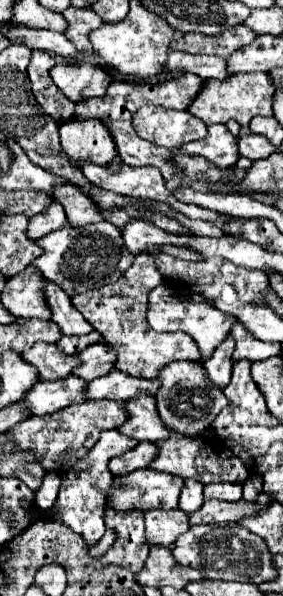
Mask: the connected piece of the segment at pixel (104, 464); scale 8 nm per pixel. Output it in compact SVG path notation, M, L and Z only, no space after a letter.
M116 429L100 433L98 443L86 453L86 457L82 457L80 461L76 461L76 465L72 469L62 473L62 485L60 485L56 503L46 511L32 503L32 507L28 509L30 523L56 521L56 523L68 525L74 533L82 535L84 541L88 541L88 545L94 545L106 531L106 527L104 527L104 505L106 505L104 493L108 493L108 485L112 485L112 473L108 469L108 461L120 453L126 453L132 447L136 447L136 443L130 437L124 437Z

